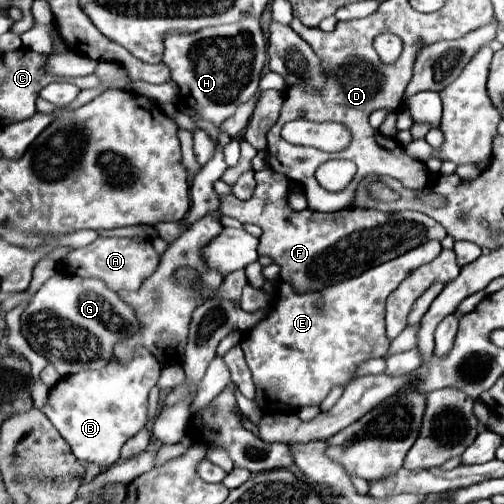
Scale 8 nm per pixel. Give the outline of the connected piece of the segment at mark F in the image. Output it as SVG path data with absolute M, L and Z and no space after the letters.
M270 169L256 173L256 185L258 189L248 201L240 201L232 195L222 195L220 211L224 215L236 217L242 223L254 223L264 231L260 237L258 255L268 255L276 265L280 265L280 281L290 283L298 293L320 291L332 283L340 283L380 263L386 263L410 251L412 247L418 247L420 243L426 243L430 239L442 241L446 237L446 231L440 227L440 223L416 211L386 213L360 207L350 207L334 213L310 209L294 211L286 199L290 191L288 179L282 173L274 173Z

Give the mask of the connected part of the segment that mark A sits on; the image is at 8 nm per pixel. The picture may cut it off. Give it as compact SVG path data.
M98 237L94 243L72 249L62 257L62 265L66 267L68 273L76 273L80 277L96 277L104 281L112 291L122 291L122 289L132 289L136 291L142 281L154 273L158 267L160 255L154 251L152 243L142 239L116 239L116 237Z

